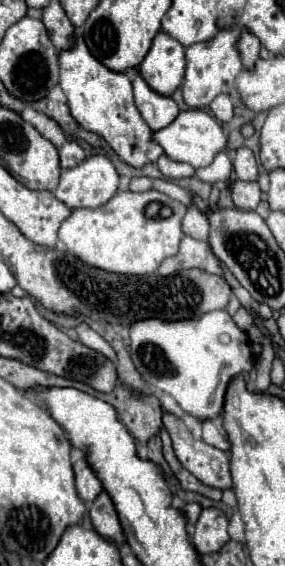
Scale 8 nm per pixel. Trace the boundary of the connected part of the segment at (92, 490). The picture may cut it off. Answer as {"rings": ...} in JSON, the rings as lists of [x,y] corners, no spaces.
{"rings":[[[77,460],[73,464],[73,472],[75,472],[75,488],[83,502],[89,502],[93,500],[93,496],[97,496],[97,492],[103,492],[101,482],[97,480],[95,472],[89,468],[85,460]]]}

